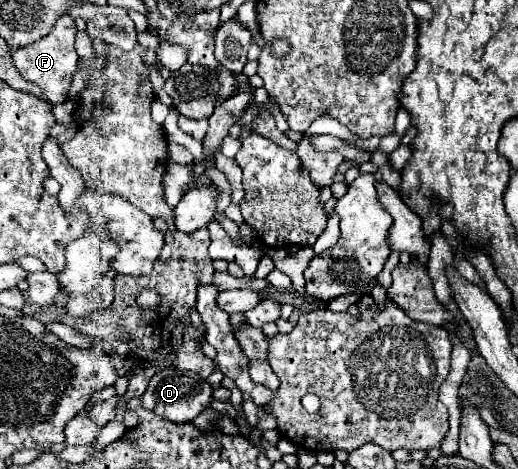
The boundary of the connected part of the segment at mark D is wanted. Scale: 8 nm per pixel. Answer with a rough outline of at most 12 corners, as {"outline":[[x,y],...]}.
{"outline":[[158,371],[142,407],[188,423],[208,407],[212,385],[190,371]]}

